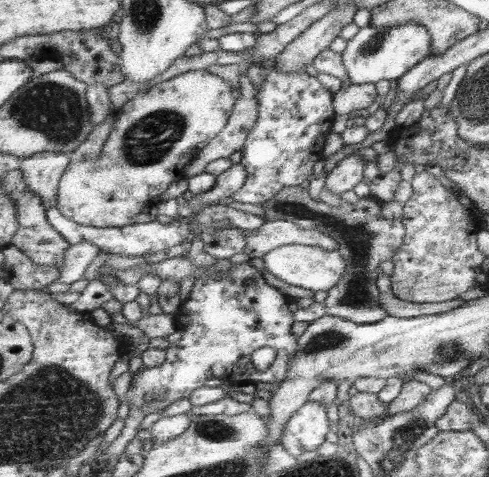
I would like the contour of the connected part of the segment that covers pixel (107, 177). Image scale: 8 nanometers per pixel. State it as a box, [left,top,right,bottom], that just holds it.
[56,70,241,228]

